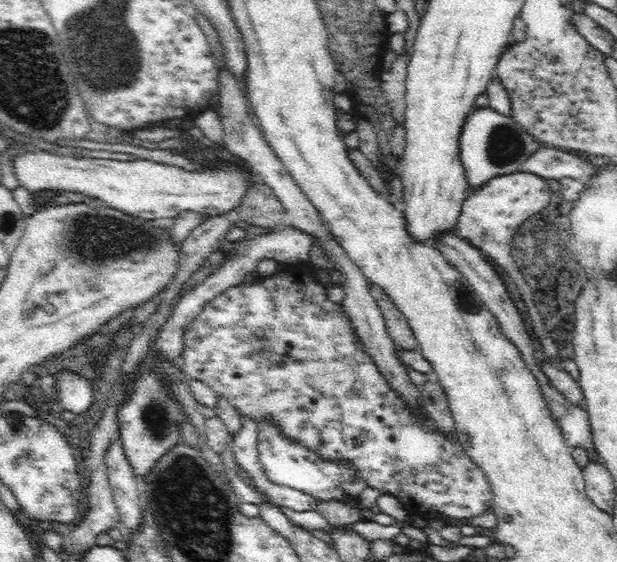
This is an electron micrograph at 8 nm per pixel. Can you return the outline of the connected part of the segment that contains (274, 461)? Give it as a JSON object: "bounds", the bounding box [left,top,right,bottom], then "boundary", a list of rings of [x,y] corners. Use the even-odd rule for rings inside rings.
{"bounds":[256,422,368,504],"boundary":[[[260,422],[258,424],[258,441],[256,447],[259,454],[259,462],[269,476],[271,483],[283,484],[283,487],[298,488],[299,491],[306,491],[316,502],[319,500],[336,500],[345,504],[359,500],[361,492],[368,488],[363,486],[363,482],[351,482],[339,466],[327,466],[327,461],[319,462],[319,458],[311,458],[307,450],[303,450],[301,445],[293,445],[274,422]]]}

